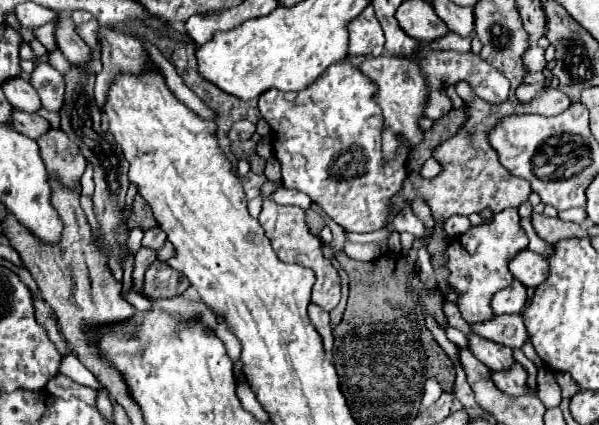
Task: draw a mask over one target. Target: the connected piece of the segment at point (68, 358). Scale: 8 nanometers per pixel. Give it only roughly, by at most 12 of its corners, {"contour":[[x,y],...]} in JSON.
{"contour":[[71,352],[59,372],[93,390],[105,390]]}

